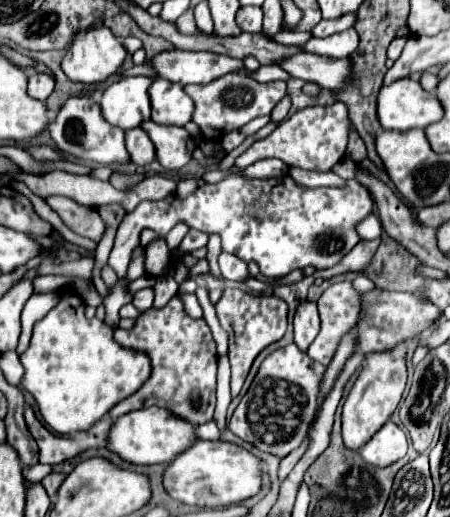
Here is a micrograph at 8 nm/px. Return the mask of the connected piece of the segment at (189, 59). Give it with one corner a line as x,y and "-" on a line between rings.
171,50
157,54
151,64
157,68
159,78
187,86
187,84
209,84
219,76
239,72
243,60
211,54
211,52
187,52

